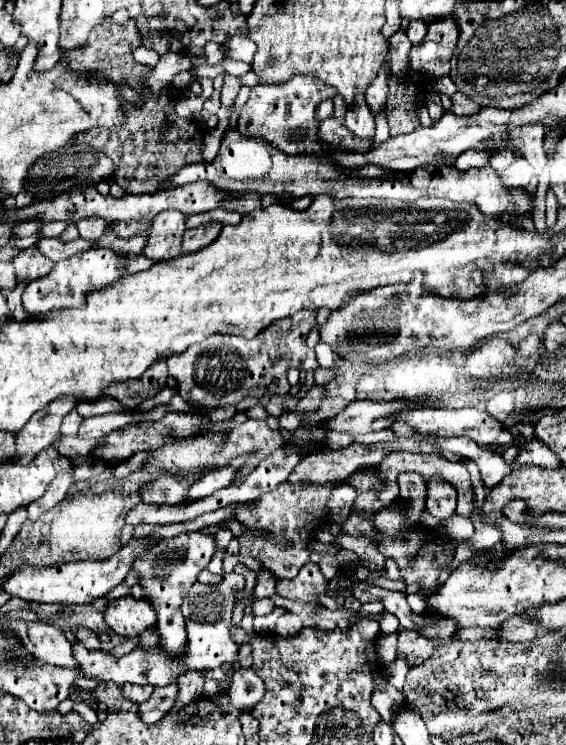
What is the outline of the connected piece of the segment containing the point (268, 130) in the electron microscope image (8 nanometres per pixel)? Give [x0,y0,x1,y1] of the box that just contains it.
[238,76,334,154]

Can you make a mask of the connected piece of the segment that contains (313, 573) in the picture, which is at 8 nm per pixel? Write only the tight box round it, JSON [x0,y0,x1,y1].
[276,562,328,606]

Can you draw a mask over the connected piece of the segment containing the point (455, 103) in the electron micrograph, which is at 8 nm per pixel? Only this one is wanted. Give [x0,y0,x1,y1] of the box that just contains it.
[452,92,480,114]

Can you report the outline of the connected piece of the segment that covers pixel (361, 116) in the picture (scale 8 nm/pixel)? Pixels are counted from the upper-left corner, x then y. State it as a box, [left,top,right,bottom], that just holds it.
[346,98,374,138]

